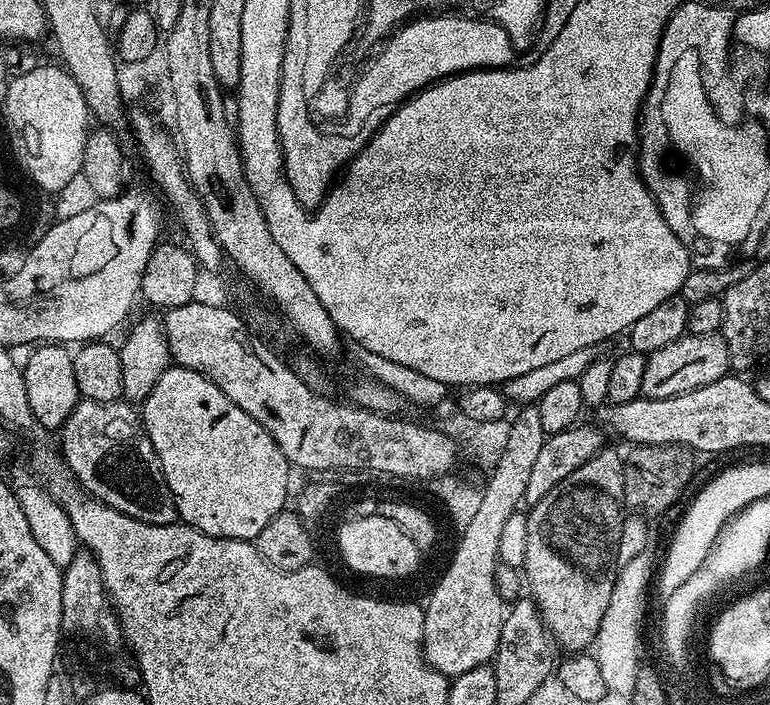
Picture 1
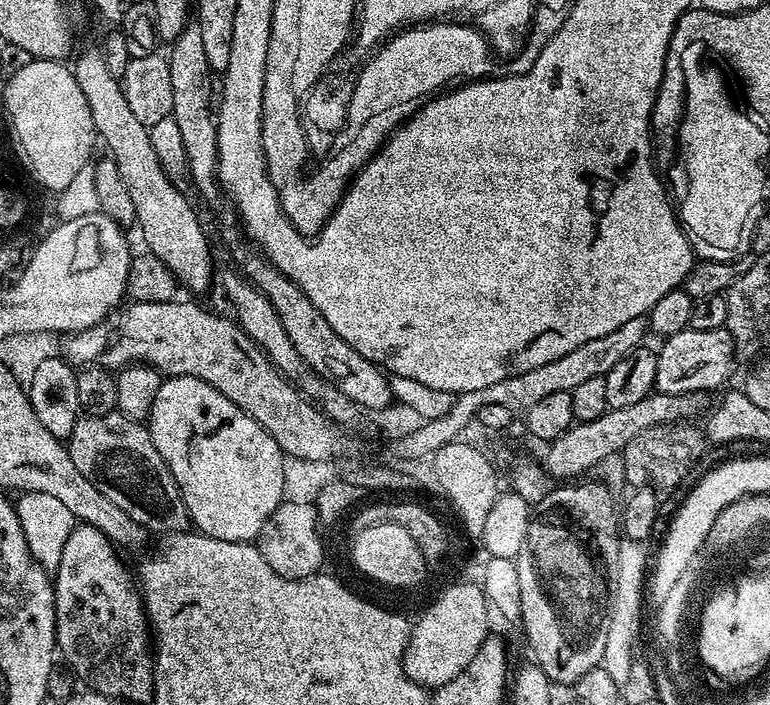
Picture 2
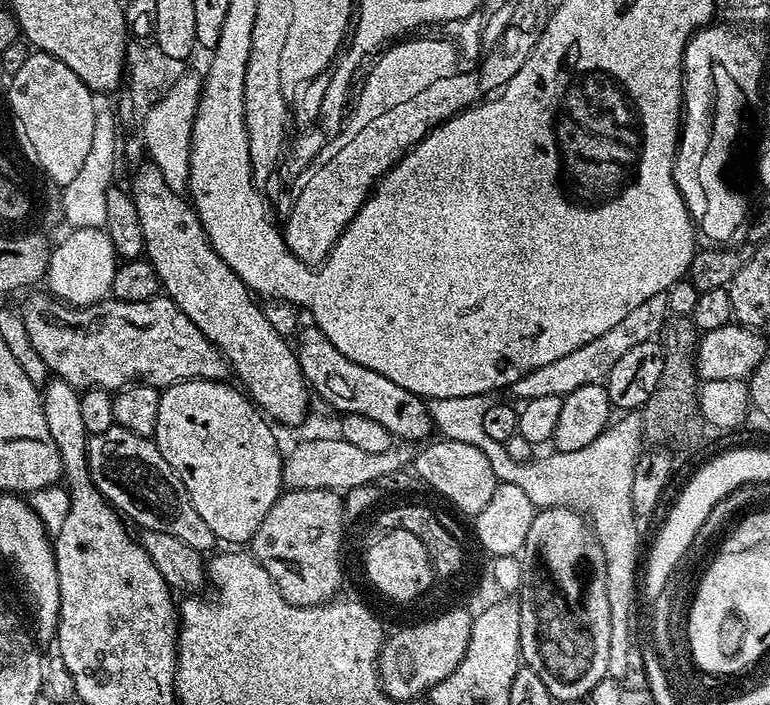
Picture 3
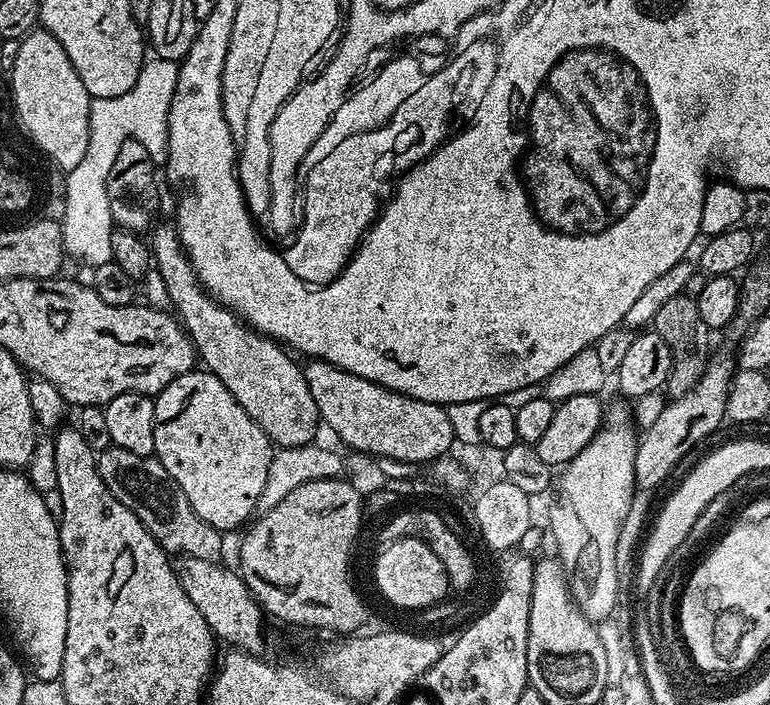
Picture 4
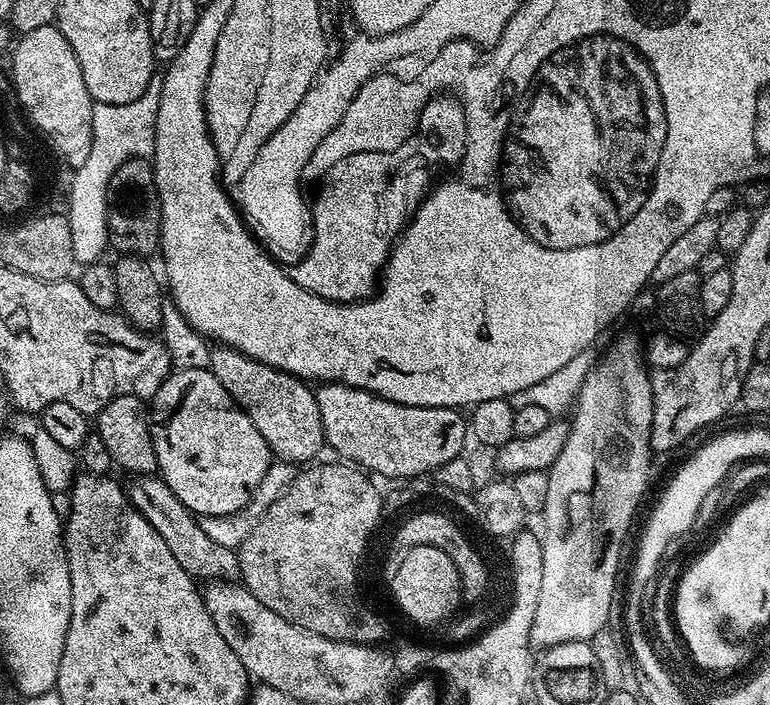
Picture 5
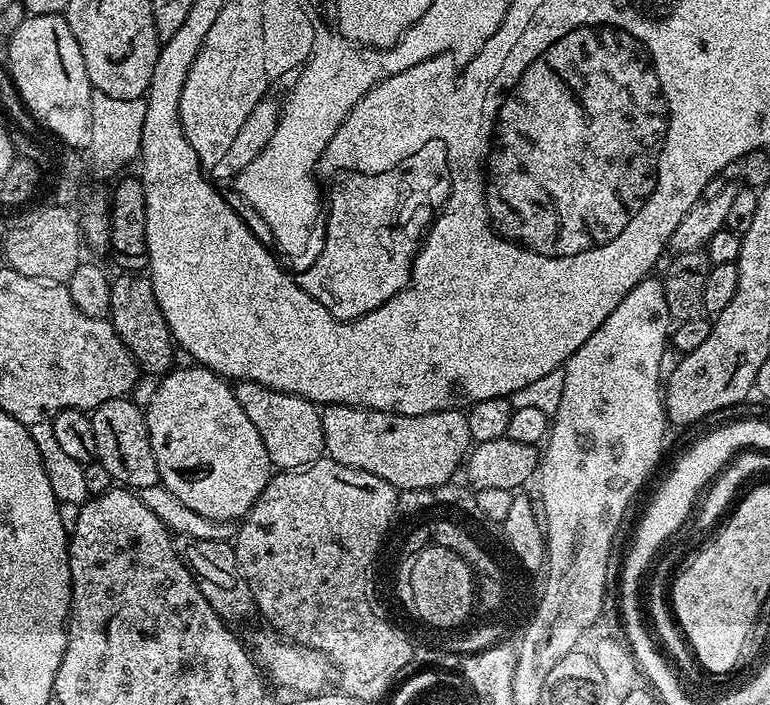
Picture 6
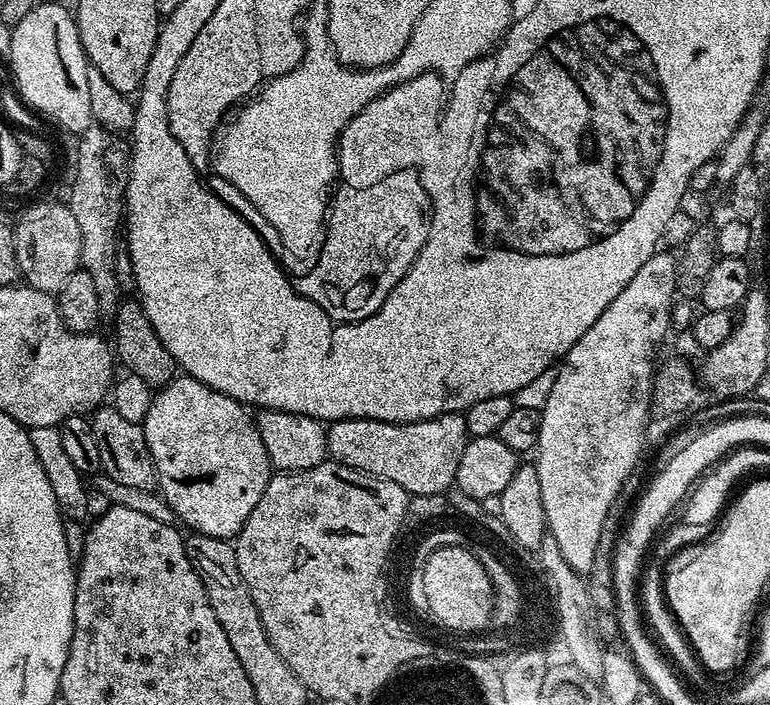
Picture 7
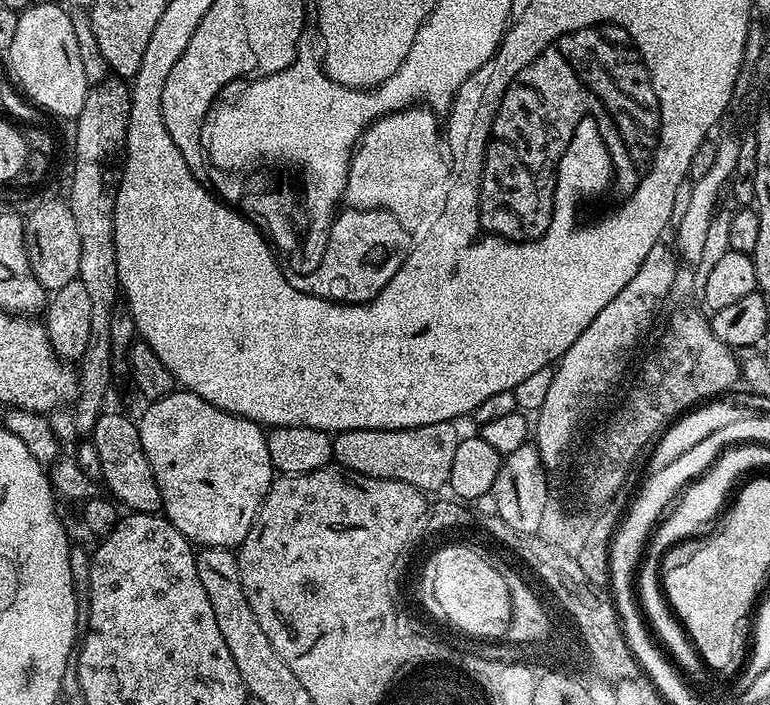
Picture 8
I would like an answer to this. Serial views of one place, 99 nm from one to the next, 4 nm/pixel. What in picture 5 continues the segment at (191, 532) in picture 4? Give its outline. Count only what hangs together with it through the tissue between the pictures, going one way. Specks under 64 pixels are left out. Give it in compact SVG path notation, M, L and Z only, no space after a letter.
M158 474L133 475L129 480L132 481L126 484L128 501L140 511L142 518L146 518L146 522L150 522L150 526L154 526L154 530L158 530L158 534L162 534L162 542L166 542L170 554L174 554L174 558L182 562L182 570L186 570L194 578L205 576L205 581L208 582L231 581L239 573L240 558L237 549L213 542L202 530L196 513L190 511L182 502L178 502L174 490L166 486L162 477Z

